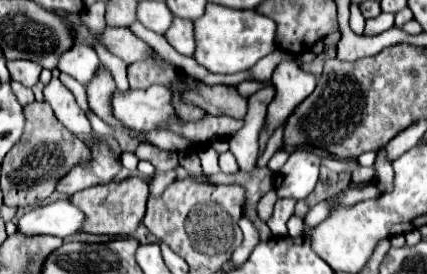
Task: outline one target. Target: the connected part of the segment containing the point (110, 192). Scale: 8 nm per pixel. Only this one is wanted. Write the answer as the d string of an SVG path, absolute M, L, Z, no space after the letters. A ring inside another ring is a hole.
M128 176L120 182L106 182L88 190L76 192L70 200L86 214L84 232L110 234L110 236L132 236L144 218L148 202L148 182L142 176Z

